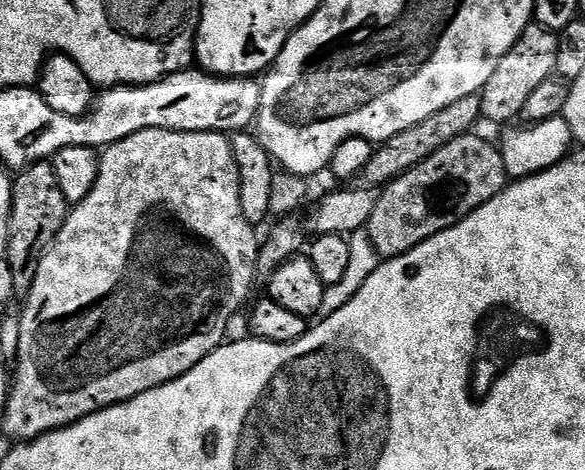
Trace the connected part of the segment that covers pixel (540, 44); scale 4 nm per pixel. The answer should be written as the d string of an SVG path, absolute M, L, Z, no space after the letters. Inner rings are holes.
M531 24L519 36L519 40L499 60L499 68L491 72L491 80L481 90L481 117L487 123L501 122L513 124L523 115L523 104L531 97L531 92L543 84L543 80L554 77L556 68L556 53L559 52L558 35L554 31Z

